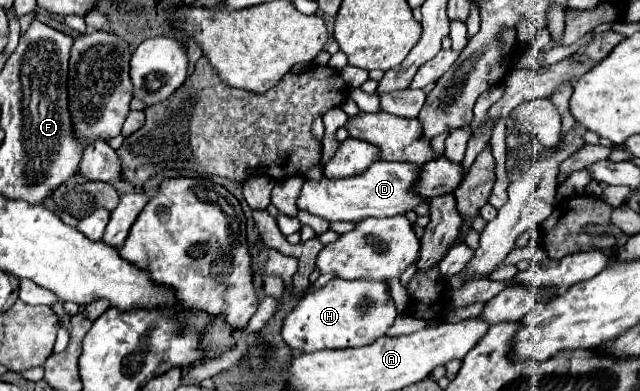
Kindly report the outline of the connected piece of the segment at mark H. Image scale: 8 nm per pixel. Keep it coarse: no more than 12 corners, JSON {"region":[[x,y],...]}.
{"region":[[331,279],[285,317],[291,349],[361,347],[397,309],[387,283]]}

